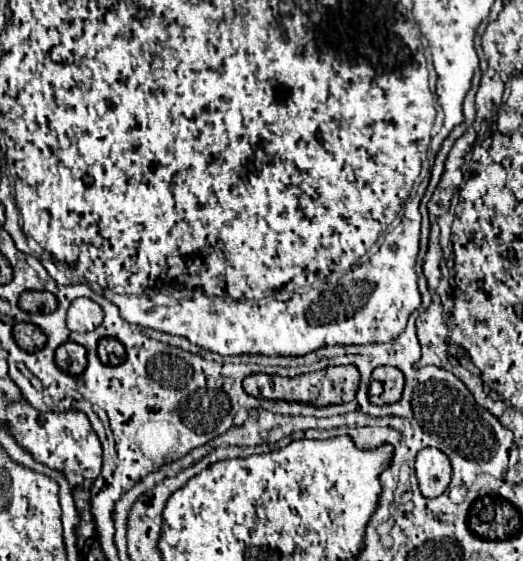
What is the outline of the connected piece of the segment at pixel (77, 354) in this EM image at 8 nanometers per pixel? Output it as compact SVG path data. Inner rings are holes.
M64 343L56 349L56 365L68 373L68 375L82 375L86 365L88 365L88 359L86 359L86 349L78 343Z

